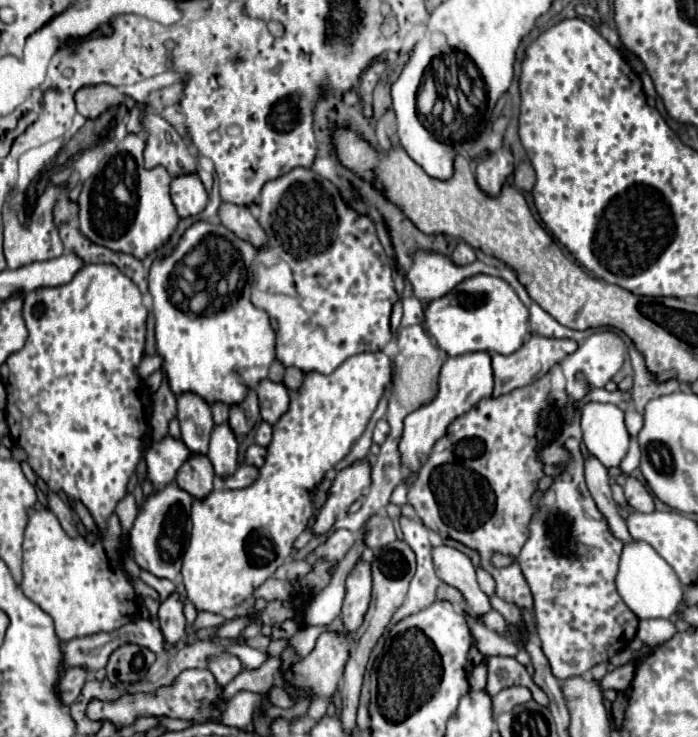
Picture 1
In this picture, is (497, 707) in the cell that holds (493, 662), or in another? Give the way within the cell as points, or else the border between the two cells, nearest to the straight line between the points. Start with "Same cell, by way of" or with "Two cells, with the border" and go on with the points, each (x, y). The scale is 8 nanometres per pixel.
Two cells, with the border (492, 698), (498, 695), (498, 693), (500, 693), (502, 689), (508, 689), (508, 687), (524, 686), (530, 689)

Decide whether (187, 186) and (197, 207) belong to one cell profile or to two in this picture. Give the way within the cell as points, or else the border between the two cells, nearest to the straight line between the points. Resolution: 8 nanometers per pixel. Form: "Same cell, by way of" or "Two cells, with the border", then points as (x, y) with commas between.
Same cell, by way of (197, 196)

